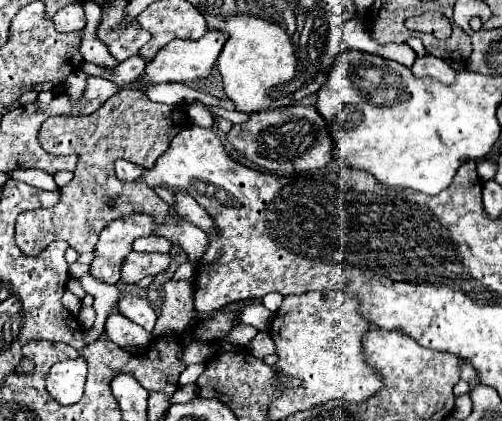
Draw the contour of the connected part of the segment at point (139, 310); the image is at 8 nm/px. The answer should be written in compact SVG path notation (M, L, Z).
M125 294L125 296L121 296L117 308L119 308L119 314L121 314L121 316L125 316L125 318L129 318L131 322L143 326L147 332L153 332L157 314L155 314L155 310L151 308L149 300L141 298L141 296L135 296L135 294Z

